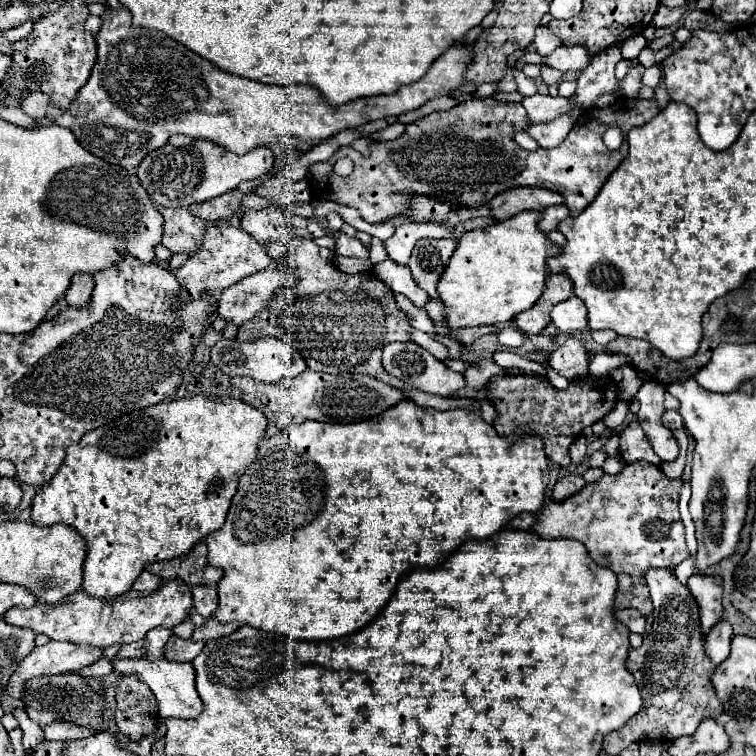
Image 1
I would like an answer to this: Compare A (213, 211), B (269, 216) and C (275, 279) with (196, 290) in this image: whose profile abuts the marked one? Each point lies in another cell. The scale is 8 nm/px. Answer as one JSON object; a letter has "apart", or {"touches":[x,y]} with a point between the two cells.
{"A":{"touches":[217,222]},"B":{"touches":[257,241]},"C":{"touches":[244,277]}}

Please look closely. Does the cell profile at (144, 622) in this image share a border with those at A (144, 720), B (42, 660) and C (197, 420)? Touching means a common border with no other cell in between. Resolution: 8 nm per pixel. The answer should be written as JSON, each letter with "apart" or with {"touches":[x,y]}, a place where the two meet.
{"A":"apart","B":{"touches":[77,643]},"C":{"touches":[88,594]}}

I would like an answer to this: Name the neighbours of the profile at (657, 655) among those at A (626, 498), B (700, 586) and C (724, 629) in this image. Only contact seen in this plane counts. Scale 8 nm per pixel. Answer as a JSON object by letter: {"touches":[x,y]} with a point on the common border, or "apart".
{"A":{"touches":[648,586]},"B":{"touches":[697,606]},"C":{"touches":[707,653]}}

